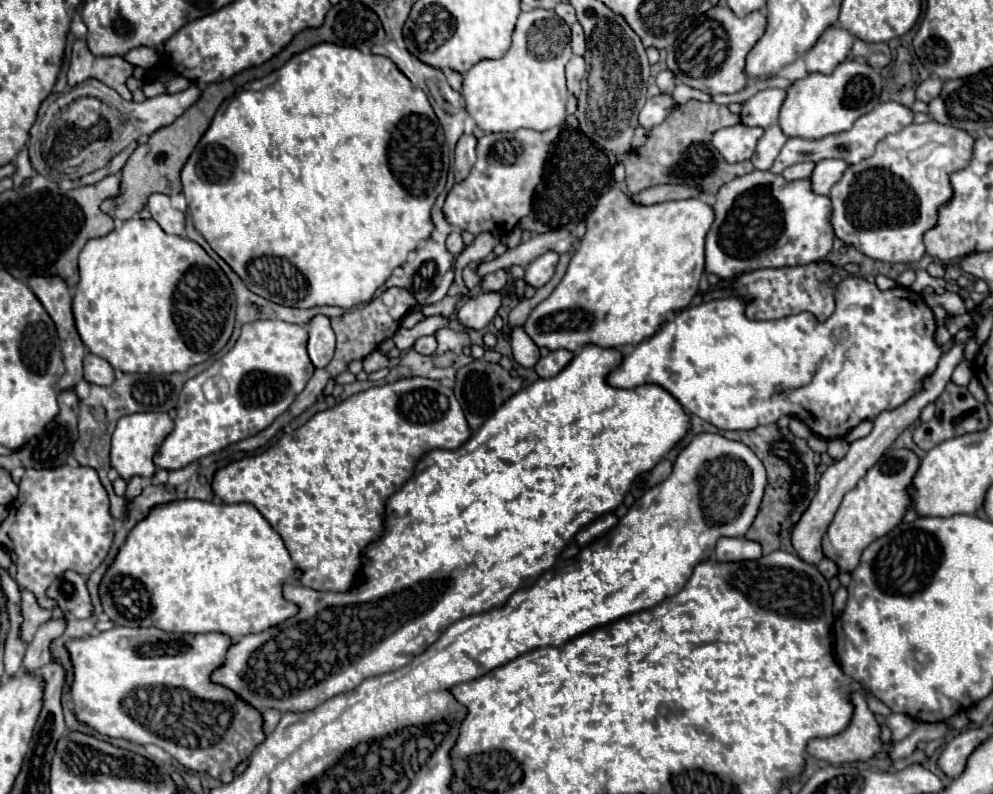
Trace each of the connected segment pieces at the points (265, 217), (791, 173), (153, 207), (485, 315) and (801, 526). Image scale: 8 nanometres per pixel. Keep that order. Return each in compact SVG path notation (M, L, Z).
M323 42L295 54L285 66L279 68L279 78L273 84L265 86L263 90L241 90L219 106L209 130L199 140L197 148L181 170L183 194L187 198L187 208L191 212L195 228L201 232L207 244L233 268L233 272L245 282L245 286L249 286L249 290L283 306L353 308L361 302L369 302L375 290L389 280L391 272L407 260L407 254L415 250L421 240L431 236L431 208L435 204L435 198L443 192L447 176L447 172L443 172L441 146L435 146L443 142L445 138L441 124L425 92L413 88L409 78L401 74L401 70L389 58L363 54L357 48Z
M801 162L801 164L795 164L791 166L789 170L783 172L783 178L785 180L799 180L799 178L809 178L811 172L815 168L815 162Z
M151 194L147 208L149 208L149 212L151 212L151 218L153 218L167 234L185 236L185 214L171 206L169 196L165 196L165 194Z
M481 292L479 296L469 298L465 302L465 306L459 308L457 320L465 328L481 330L481 328L485 328L495 318L501 302L503 302L503 298L501 298L499 292L497 294L485 294L485 292Z
M967 328L959 330L959 334L955 336L955 340L957 340L955 346L953 346L949 352L945 352L945 354L941 356L941 362L939 362L937 370L933 372L933 376L929 378L929 382L925 382L925 390L923 390L921 394L909 398L909 402L905 402L905 406L899 406L897 410L891 410L891 412L885 412L885 414L879 414L879 416L875 418L875 422L873 422L871 434L865 436L865 438L861 438L861 440L851 442L851 444L849 444L847 456L845 456L843 460L837 460L833 466L829 466L829 468L823 472L823 476L821 476L821 480L819 480L817 494L815 494L813 502L809 504L809 510L801 516L801 522L793 528L793 536L791 536L797 554L799 554L805 562L811 562L811 564L819 564L819 562L821 562L821 558L823 558L821 538L823 538L825 530L829 528L829 524L831 524L831 520L833 520L833 516L835 516L835 512L837 512L837 508L839 508L839 504L841 504L841 498L843 498L849 490L853 490L853 486L859 482L859 478L863 478L863 476L867 474L867 470L883 456L883 452L895 442L895 438L897 438L907 426L911 426L911 424L919 418L921 410L923 410L927 404L935 402L935 400L941 396L941 392L945 390L947 382L951 380L951 374L953 374L955 366L963 360L963 348L965 348L965 342L967 342L969 336L973 336L971 330L967 330Z

